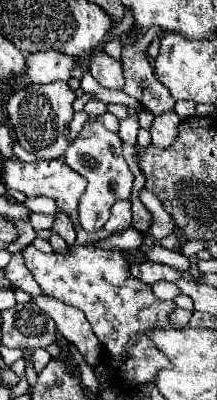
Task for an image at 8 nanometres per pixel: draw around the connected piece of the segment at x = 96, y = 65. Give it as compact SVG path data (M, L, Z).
M96 52L90 56L90 74L100 82L100 86L110 90L124 90L122 64L112 60L106 52Z

